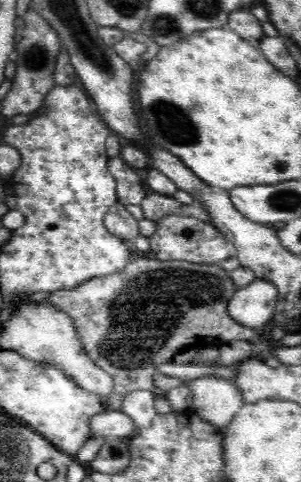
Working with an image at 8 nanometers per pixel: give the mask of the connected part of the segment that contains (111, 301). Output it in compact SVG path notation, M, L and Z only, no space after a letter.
M134 256L124 270L91 278L73 289L57 290L50 293L46 301L72 318L78 338L90 359L113 379L113 390L106 398L107 408L120 411L124 397L133 390L152 391L154 395L166 397L166 391L160 390L153 383L155 366L172 360L181 349L207 344L216 346L232 340L254 342L258 338L256 330L238 323L228 313L228 301L236 289L234 281L228 277L228 271L220 264L185 260L161 261Z

